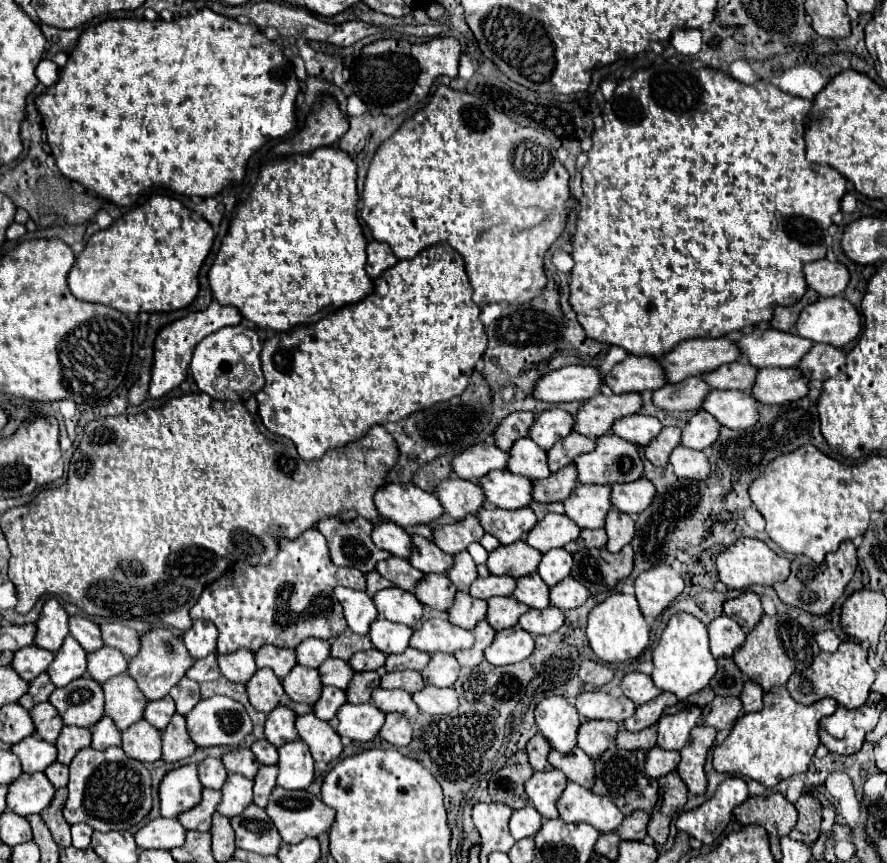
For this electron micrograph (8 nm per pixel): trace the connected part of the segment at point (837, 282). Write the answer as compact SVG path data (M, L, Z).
M816 260L804 266L804 278L808 288L816 290L818 296L838 296L844 292L850 280L850 272L836 260Z

